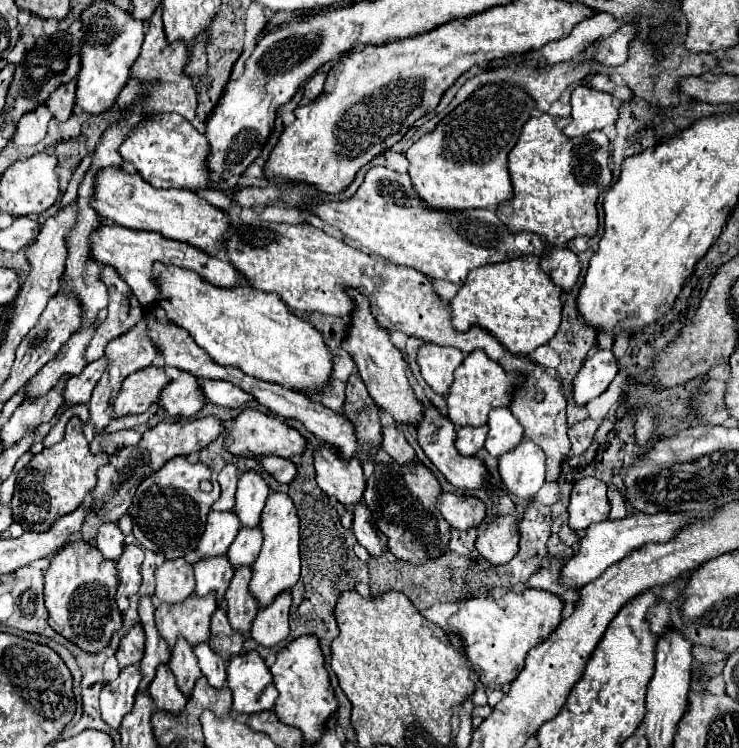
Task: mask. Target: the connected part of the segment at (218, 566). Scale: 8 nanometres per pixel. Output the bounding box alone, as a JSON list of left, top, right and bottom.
[194,556,234,604]

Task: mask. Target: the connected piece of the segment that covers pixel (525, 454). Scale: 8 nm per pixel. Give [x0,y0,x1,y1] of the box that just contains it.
[498,438,544,500]

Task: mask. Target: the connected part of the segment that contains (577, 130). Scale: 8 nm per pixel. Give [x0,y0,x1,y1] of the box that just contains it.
[564,86,618,136]

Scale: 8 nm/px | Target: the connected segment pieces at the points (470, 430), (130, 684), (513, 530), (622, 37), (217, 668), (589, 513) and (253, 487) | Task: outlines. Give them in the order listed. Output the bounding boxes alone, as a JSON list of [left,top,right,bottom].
[[456,426,488,456],[100,664,142,728],[476,518,518,566],[592,24,636,66],[194,642,226,688],[568,478,610,530],[234,470,270,526]]

